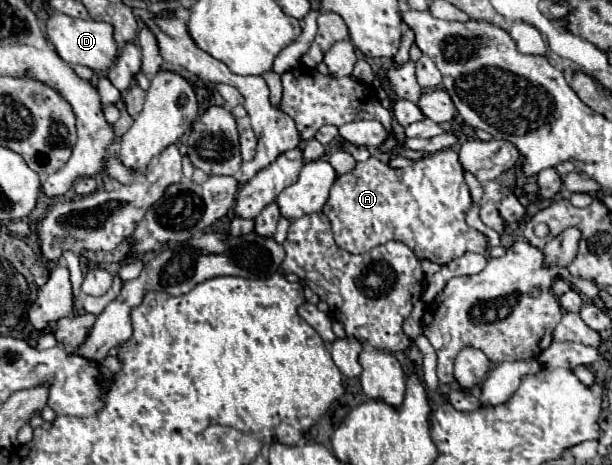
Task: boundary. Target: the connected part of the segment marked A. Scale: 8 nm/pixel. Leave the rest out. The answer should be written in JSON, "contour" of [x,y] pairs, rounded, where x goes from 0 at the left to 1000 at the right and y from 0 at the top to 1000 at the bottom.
{"contour":[[[729,320],[696,333],[693,342],[683,342],[660,363],[637,363],[627,346],[614,338],[605,338],[595,351],[582,351],[575,368],[549,381],[526,458],[539,471],[552,531],[572,544],[598,544],[614,527],[647,514],[667,527],[686,561],[699,557],[706,566],[729,570],[732,561],[755,553],[758,544],[794,548],[797,535],[794,505],[761,484],[761,454],[768,449],[768,441],[771,441],[768,406],[758,385],[758,363],[748,346],[748,329],[742,320]]]}

